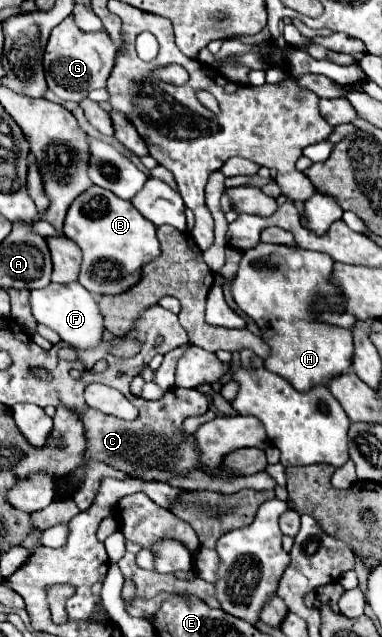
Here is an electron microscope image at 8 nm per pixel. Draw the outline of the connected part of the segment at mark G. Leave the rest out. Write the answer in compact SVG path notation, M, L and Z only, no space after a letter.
M73 16L65 18L49 38L49 44L45 48L45 78L51 92L55 92L63 100L75 100L85 98L89 90L93 88L105 88L105 82L111 74L111 66L115 62L115 44L111 42L109 34L105 32L83 32L75 26Z

